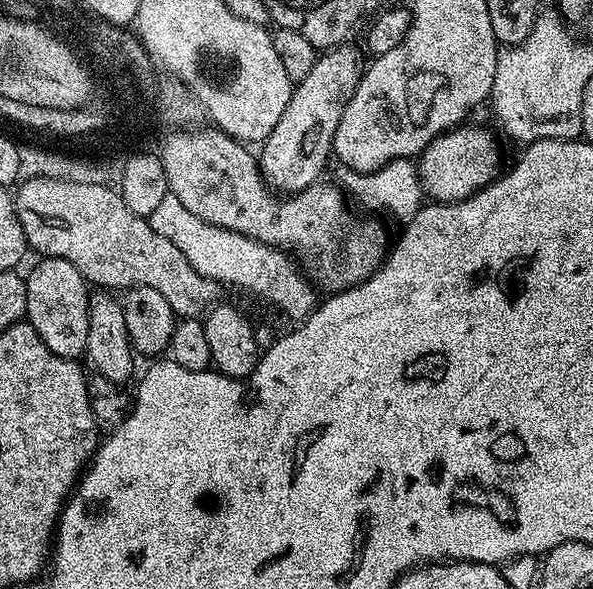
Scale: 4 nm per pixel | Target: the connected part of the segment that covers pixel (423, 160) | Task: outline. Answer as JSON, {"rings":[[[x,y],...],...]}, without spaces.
{"rings":[[[463,124],[456,126],[447,134],[441,134],[428,148],[424,148],[417,159],[419,181],[427,195],[431,194],[434,202],[459,202],[468,196],[472,196],[477,190],[482,190],[489,182],[493,182],[498,177],[502,166],[502,150],[498,147],[498,142],[494,139],[495,131],[489,130],[486,126],[470,126]]]}

